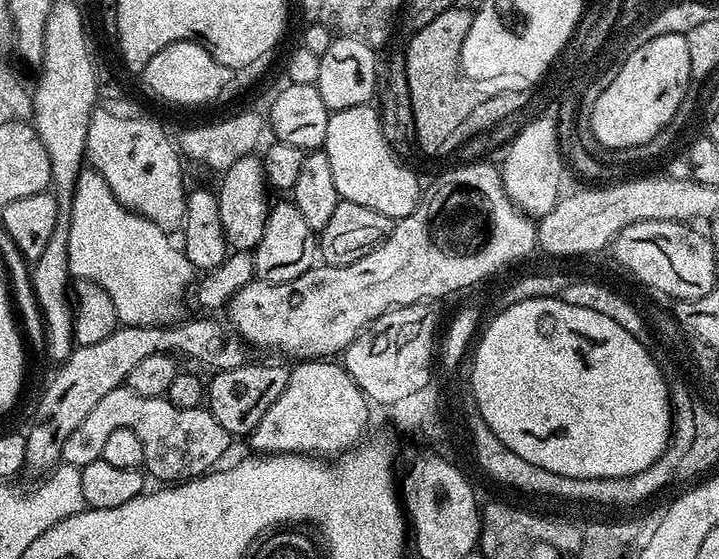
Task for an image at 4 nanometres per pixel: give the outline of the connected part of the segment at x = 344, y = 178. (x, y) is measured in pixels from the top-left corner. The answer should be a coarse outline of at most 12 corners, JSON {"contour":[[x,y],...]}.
{"contour":[[371,103],[328,117],[341,200],[395,222],[422,188]]}

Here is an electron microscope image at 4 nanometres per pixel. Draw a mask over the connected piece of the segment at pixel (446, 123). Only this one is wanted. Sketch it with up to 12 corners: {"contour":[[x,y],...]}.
{"contour":[[471,7],[402,53],[416,148],[441,151],[482,98],[460,71]]}

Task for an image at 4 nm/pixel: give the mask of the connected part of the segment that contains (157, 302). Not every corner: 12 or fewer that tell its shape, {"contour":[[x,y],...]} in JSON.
{"contour":[[81,172],[68,270],[121,325],[171,326],[194,284],[165,229]]}

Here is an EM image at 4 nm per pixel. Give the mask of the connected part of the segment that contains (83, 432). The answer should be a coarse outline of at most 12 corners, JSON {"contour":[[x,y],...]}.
{"contour":[[121,386],[66,438],[61,461],[100,459],[134,430],[156,482],[194,480],[227,454],[207,407]]}

